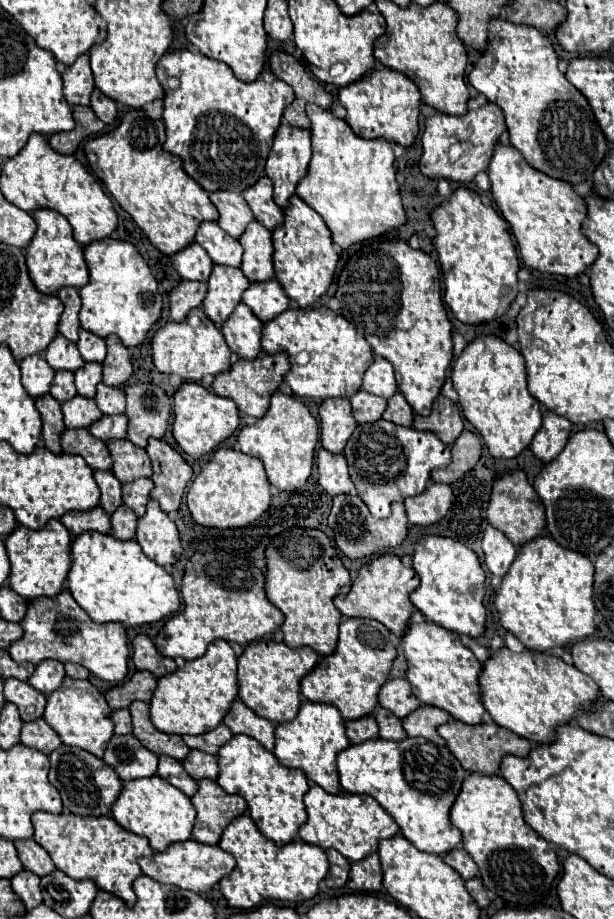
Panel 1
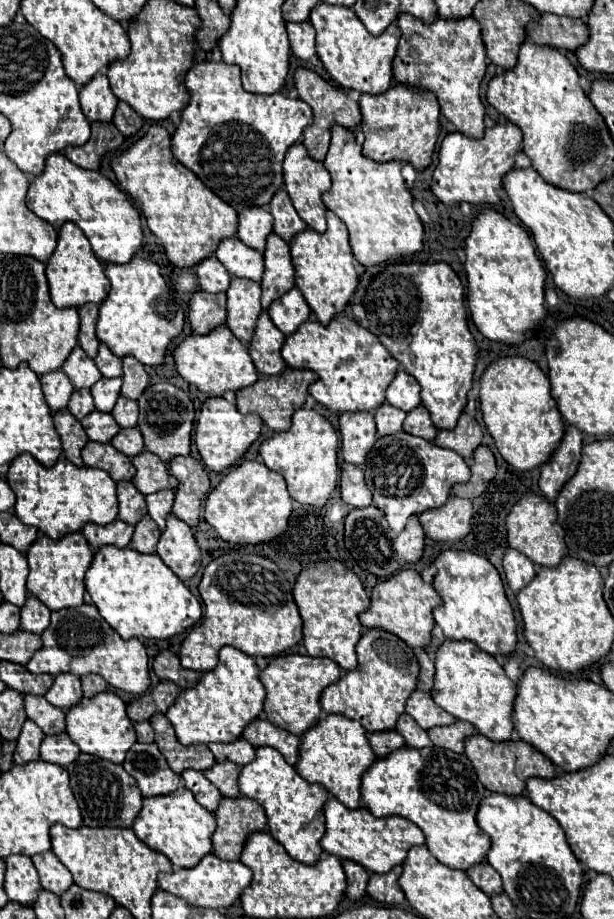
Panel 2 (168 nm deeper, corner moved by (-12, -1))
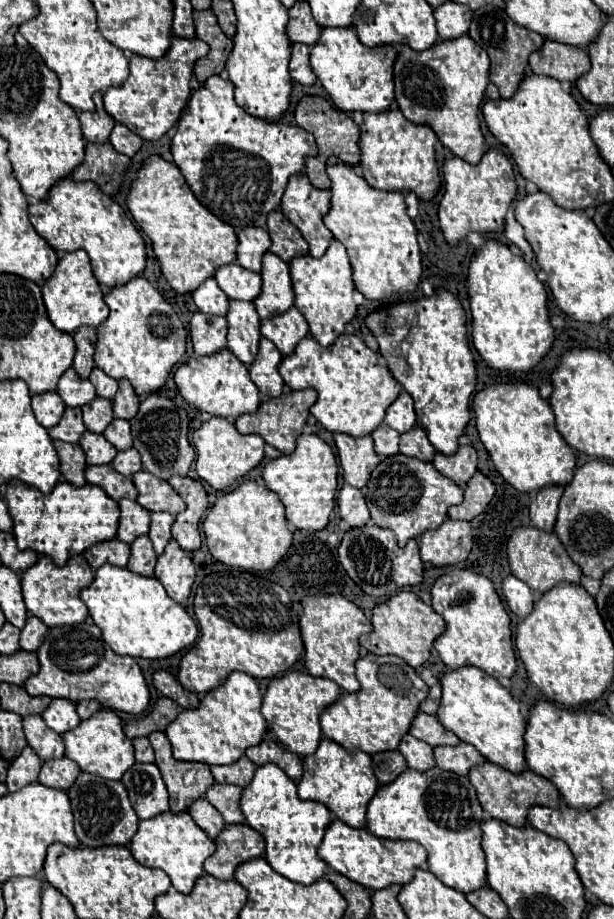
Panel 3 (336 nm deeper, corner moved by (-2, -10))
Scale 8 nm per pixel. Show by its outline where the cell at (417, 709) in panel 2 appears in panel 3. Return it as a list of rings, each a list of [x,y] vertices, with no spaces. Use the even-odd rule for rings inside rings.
[[[420,711],[412,719],[408,733],[420,741],[426,741],[432,747],[436,747],[436,745],[458,745],[460,743],[460,739],[452,731],[444,729],[442,723],[434,715],[426,715]]]

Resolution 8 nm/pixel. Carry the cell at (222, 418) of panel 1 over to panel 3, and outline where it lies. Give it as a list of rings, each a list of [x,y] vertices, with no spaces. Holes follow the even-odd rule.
[[[212,417],[210,421],[202,423],[200,429],[192,433],[192,443],[196,449],[196,473],[200,479],[208,481],[216,491],[232,487],[264,457],[264,439],[260,435],[238,433],[234,423],[224,417]]]

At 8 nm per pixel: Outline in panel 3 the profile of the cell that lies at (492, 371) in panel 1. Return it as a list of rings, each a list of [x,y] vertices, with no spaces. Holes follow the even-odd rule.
[[[494,383],[484,387],[474,395],[472,409],[476,415],[476,429],[480,435],[480,441],[484,443],[486,451],[492,457],[492,463],[496,471],[504,477],[506,483],[516,487],[518,491],[538,491],[546,485],[566,485],[570,483],[570,477],[574,473],[574,451],[568,447],[568,443],[558,435],[554,427],[554,413],[546,399],[540,397],[536,387],[530,387],[526,383]]]

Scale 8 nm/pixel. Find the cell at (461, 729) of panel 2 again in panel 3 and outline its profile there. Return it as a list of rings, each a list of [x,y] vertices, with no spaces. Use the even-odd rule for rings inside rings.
[[[458,743],[458,745],[438,745],[434,747],[434,759],[440,769],[454,771],[458,775],[466,775],[474,763],[484,761],[484,757],[472,747],[470,743]]]

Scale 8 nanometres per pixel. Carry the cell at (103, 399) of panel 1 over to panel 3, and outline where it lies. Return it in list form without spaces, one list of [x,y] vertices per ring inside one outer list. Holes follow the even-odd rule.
[[[112,419],[112,423],[106,427],[104,437],[118,449],[132,447],[132,435],[130,435],[130,423],[126,419]]]

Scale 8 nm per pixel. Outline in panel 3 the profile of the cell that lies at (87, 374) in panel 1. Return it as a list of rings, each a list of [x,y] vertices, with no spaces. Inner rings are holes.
[[[96,397],[94,401],[82,407],[82,413],[84,413],[84,425],[88,431],[104,433],[106,425],[112,421],[112,401]]]

